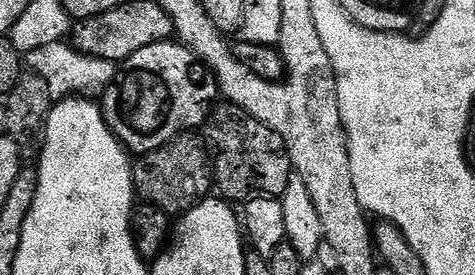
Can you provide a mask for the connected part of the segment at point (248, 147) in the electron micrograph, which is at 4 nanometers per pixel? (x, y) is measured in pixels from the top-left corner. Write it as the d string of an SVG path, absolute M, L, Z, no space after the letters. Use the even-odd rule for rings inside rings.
M217 103L208 113L202 139L208 149L215 187L218 192L220 188L219 195L225 201L243 202L253 196L283 196L294 174L292 159L280 135L258 122L258 118L236 104Z

